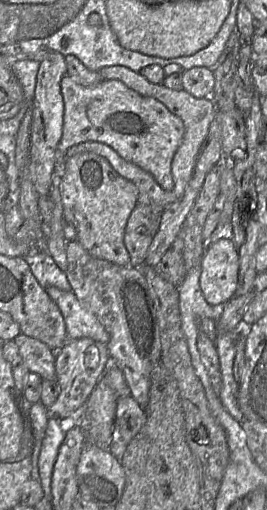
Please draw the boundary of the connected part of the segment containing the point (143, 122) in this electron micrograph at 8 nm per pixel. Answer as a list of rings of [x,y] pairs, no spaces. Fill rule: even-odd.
[[[66,74],[61,80],[61,93],[64,101],[63,131],[56,150],[55,167],[50,184],[51,218],[49,225],[44,227],[44,249],[65,272],[67,240],[60,182],[67,150],[88,141],[108,145],[123,159],[151,173],[162,189],[171,191],[174,188],[172,160],[183,139],[185,127],[182,119],[171,113],[160,101],[140,95],[119,80],[103,80],[94,86],[83,86]]]

